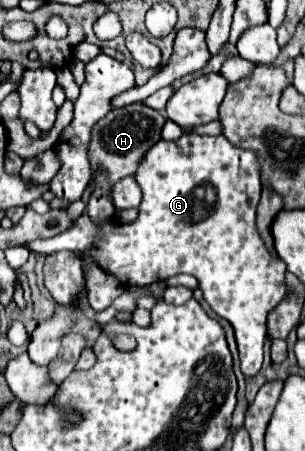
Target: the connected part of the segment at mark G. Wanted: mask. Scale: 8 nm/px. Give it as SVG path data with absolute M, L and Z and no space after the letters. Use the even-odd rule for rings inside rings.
M192 132L182 134L180 140L176 142L160 140L158 144L154 144L150 152L144 156L134 176L144 192L140 214L134 222L124 224L118 220L106 220L98 224L90 220L90 216L82 214L66 232L44 240L34 240L26 248L42 254L58 250L88 250L90 256L96 260L96 264L104 272L112 274L126 288L148 286L152 282L160 282L176 274L196 276L204 292L204 300L210 304L210 308L234 326L242 374L246 378L254 378L262 366L262 346L266 340L266 314L280 300L284 300L288 292L284 286L286 264L280 258L270 256L254 226L256 206L262 190L258 156L254 152L246 152L232 146L222 134L200 136Z

